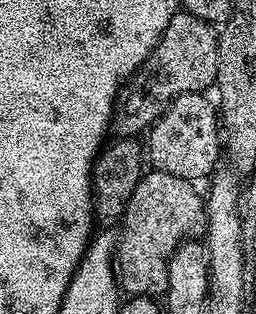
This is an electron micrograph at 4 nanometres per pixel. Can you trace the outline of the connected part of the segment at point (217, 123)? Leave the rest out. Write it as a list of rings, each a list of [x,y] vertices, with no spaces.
[[[203,92],[177,96],[155,121],[145,138],[145,154],[154,169],[169,172],[169,176],[200,180],[220,165],[221,119],[216,103],[212,99],[210,102],[207,96]]]

